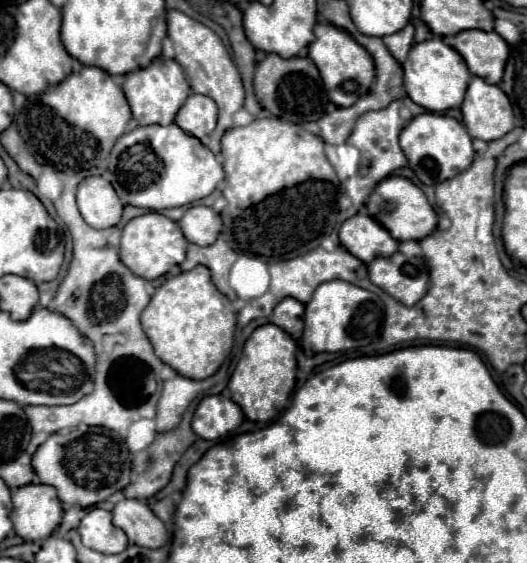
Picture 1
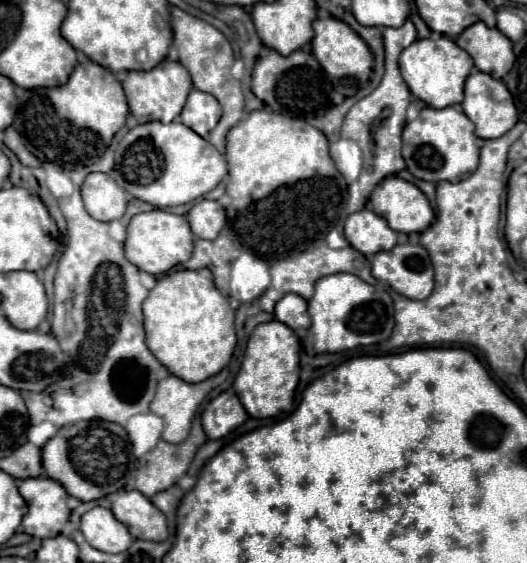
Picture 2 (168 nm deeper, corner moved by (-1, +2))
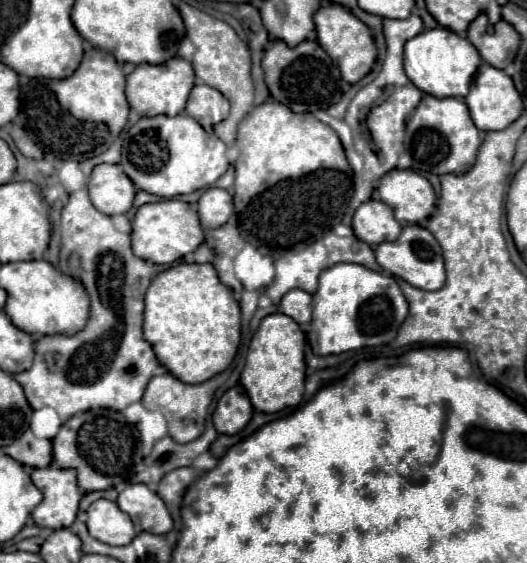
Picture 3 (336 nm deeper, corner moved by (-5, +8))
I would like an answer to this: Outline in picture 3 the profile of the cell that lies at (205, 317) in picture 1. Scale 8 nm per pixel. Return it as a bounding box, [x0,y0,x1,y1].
[144,263,240,381]

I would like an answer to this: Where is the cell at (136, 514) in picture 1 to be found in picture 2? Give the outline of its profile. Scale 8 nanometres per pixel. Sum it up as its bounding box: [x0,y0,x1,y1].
[112,491,168,541]

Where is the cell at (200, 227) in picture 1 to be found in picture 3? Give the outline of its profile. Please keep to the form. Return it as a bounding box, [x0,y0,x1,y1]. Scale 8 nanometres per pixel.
[198,187,234,229]

